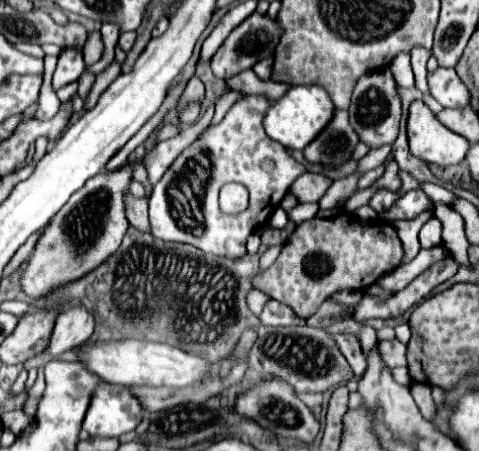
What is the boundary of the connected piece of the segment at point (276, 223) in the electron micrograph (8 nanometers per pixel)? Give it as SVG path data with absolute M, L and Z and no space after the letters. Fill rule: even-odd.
M278 206L276 211L270 216L268 220L268 224L274 228L282 229L288 223L288 215L287 213Z

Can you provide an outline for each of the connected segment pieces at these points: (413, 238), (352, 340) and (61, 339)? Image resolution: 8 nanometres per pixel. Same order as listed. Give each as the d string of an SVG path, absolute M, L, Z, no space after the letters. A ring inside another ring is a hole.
M428 207L426 211L422 211L422 213L420 213L418 217L414 217L414 219L396 221L396 223L394 223L394 227L396 227L398 235L400 235L400 241L404 243L404 251L406 251L404 263L410 261L410 259L414 259L414 257L418 255L418 251L420 251L418 231L420 231L420 227L422 227L432 215L434 215L434 211L432 211L432 207Z
M332 335L332 339L336 341L340 353L344 353L344 357L350 363L354 375L356 377L362 377L364 371L366 371L366 359L362 355L362 349L360 349L358 339L354 335Z
M70 307L56 317L56 325L48 343L48 353L60 357L64 351L82 345L94 331L94 317L82 307Z

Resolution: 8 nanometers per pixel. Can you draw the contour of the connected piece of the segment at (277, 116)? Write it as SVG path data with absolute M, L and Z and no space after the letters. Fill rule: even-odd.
M296 85L290 87L278 101L274 101L264 115L264 129L268 137L282 143L288 149L304 149L332 119L334 103L328 99L328 93L322 87L314 85Z

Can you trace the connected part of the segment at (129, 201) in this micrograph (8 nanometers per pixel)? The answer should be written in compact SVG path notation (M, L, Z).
M130 191L126 193L126 217L132 227L140 231L150 231L148 225L148 199L136 199Z

